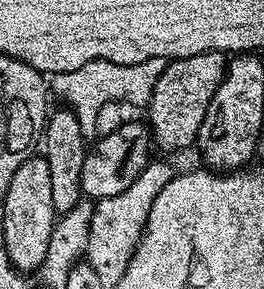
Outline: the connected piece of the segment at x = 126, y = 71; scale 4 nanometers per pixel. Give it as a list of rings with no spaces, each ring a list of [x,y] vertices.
[[[149,58],[144,62],[131,64],[94,59],[93,62],[87,62],[77,70],[54,73],[49,80],[49,90],[54,97],[57,95],[63,98],[62,101],[74,110],[81,125],[84,141],[91,142],[96,139],[94,120],[99,108],[106,102],[113,101],[122,102],[131,108],[144,107],[152,96],[157,78],[164,72],[164,63],[161,58]]]

